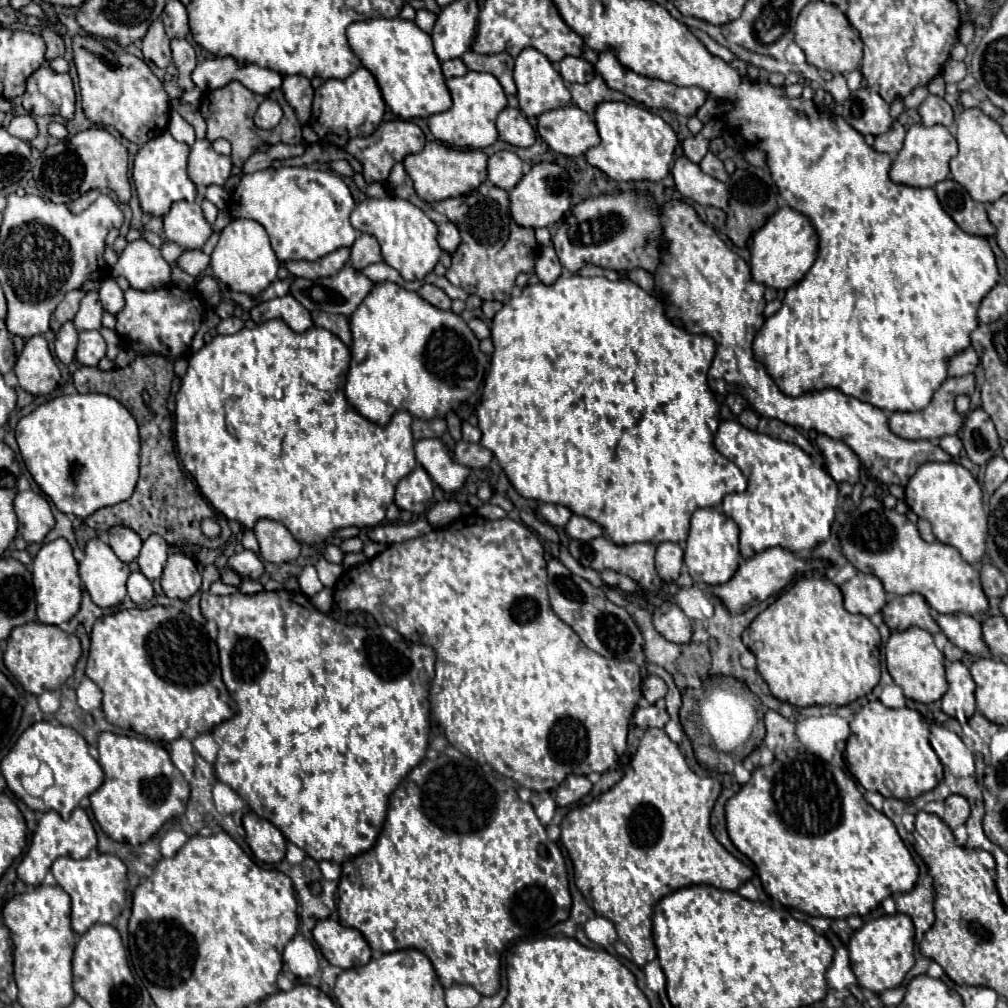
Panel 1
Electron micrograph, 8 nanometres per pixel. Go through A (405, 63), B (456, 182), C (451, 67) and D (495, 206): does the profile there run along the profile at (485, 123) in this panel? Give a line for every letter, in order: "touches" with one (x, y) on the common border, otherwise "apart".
A: touches (451, 99)
B: touches (456, 147)
C: touches (457, 76)
D: apart

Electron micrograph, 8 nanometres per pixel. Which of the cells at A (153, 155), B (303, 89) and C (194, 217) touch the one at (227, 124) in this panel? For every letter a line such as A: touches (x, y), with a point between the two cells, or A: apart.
A: apart
B: touches (291, 107)
C: apart

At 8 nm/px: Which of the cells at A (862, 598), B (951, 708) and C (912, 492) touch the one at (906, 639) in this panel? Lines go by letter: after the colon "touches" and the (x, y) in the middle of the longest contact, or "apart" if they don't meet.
A: apart
B: touches (945, 679)
C: apart

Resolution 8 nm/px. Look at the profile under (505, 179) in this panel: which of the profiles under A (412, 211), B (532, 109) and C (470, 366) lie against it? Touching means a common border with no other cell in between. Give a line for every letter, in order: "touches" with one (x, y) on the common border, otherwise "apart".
A: apart
B: apart
C: apart

